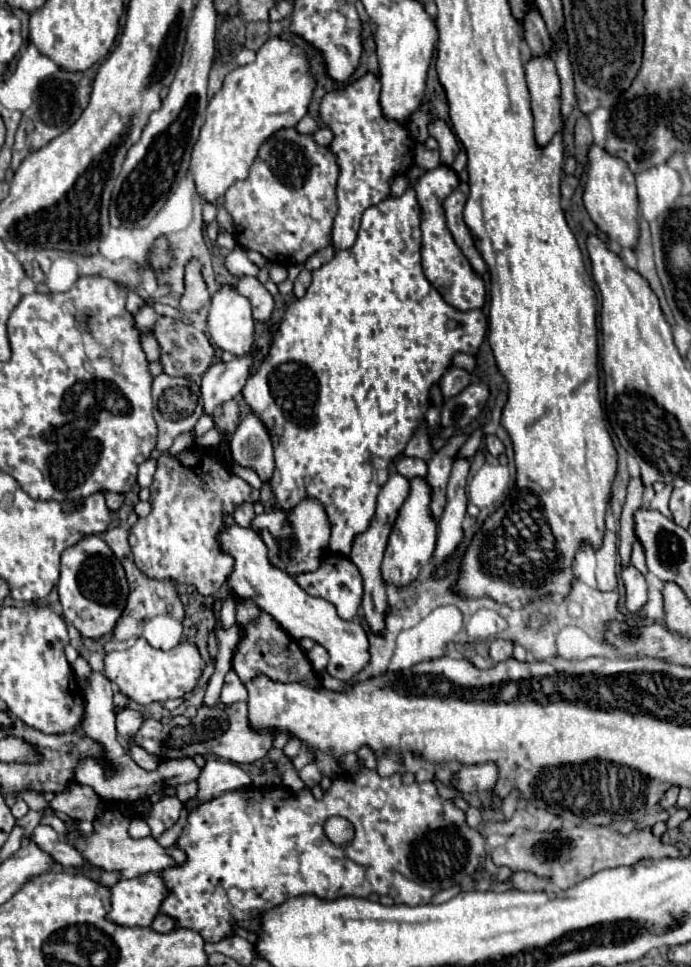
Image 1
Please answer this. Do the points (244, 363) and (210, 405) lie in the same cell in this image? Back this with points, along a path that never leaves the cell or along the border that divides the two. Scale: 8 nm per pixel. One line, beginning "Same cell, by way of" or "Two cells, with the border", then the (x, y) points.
Same cell, by way of (214, 402)

